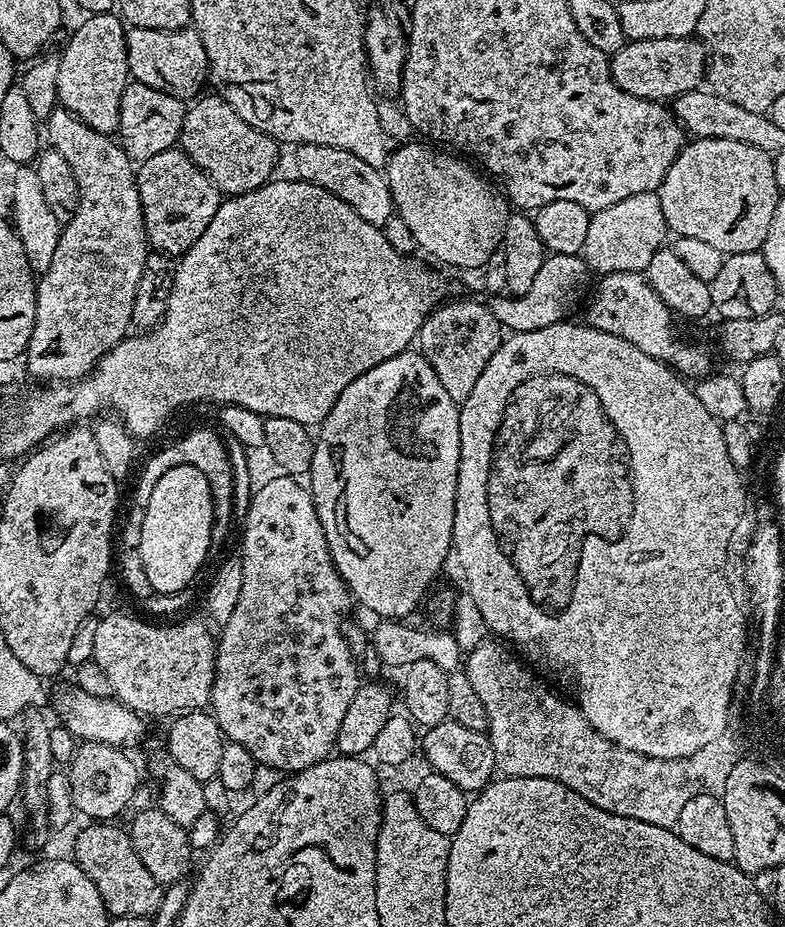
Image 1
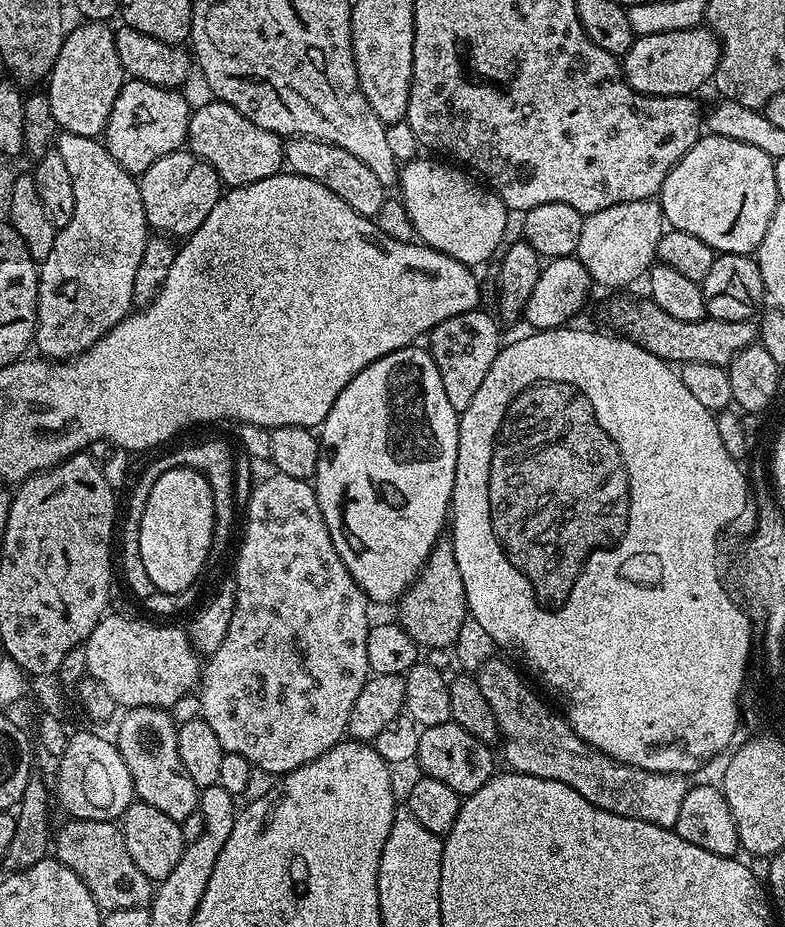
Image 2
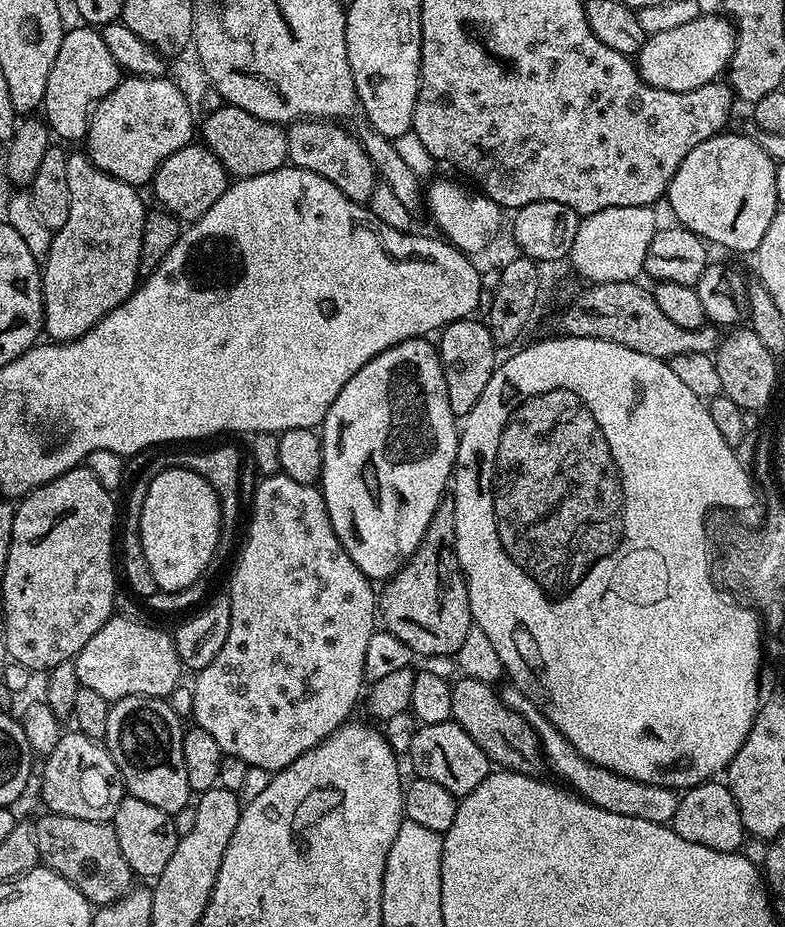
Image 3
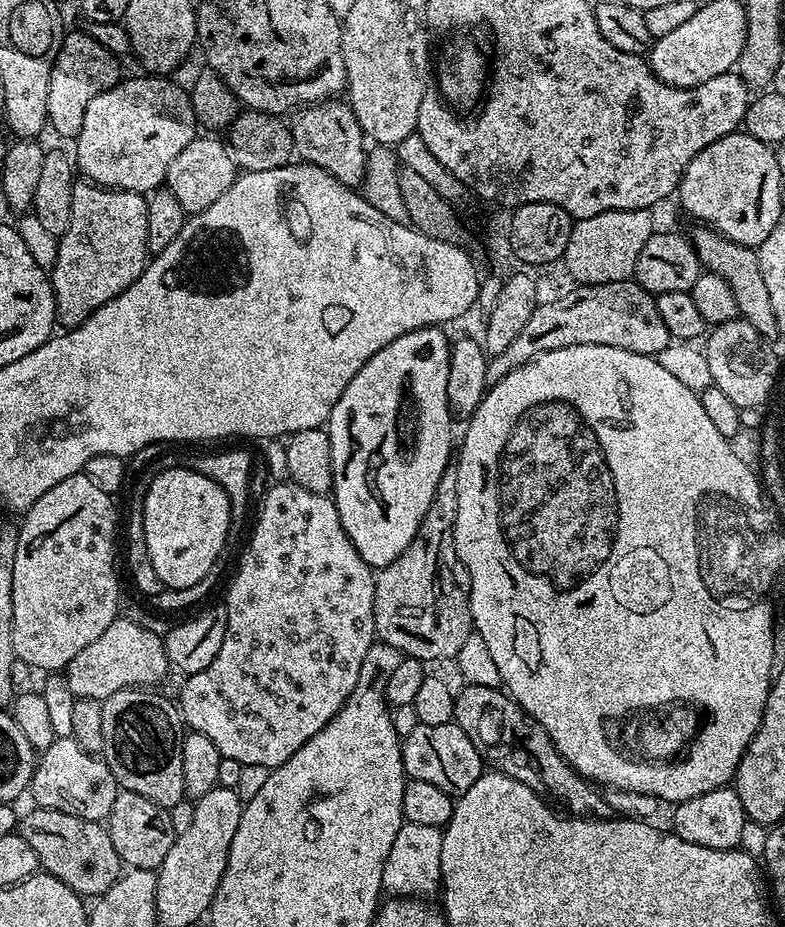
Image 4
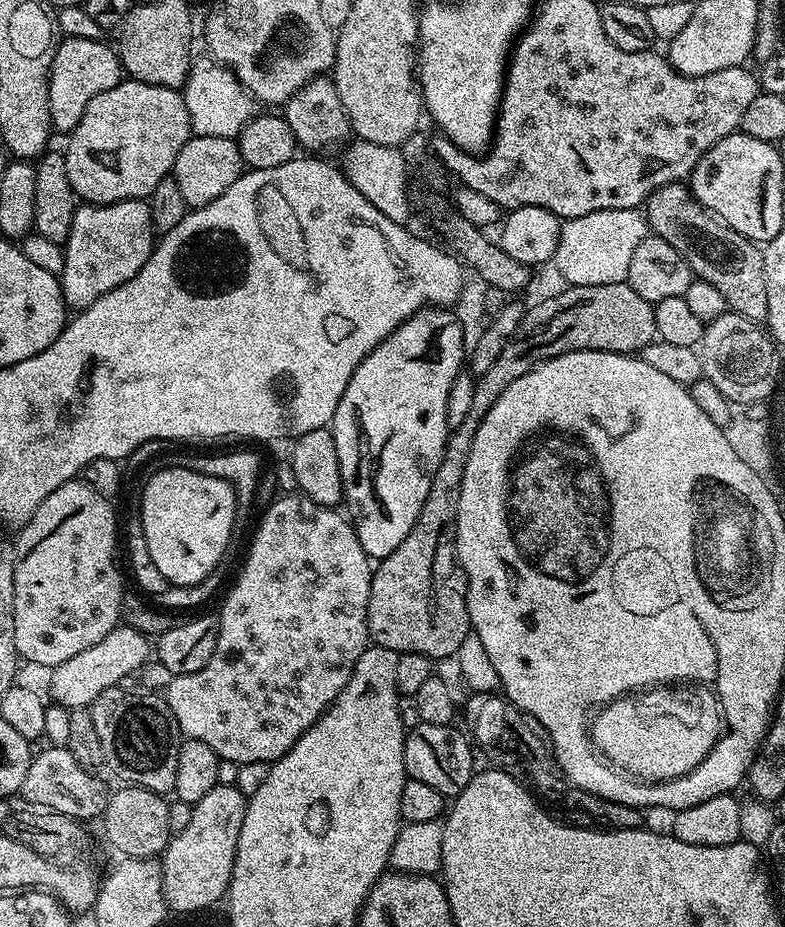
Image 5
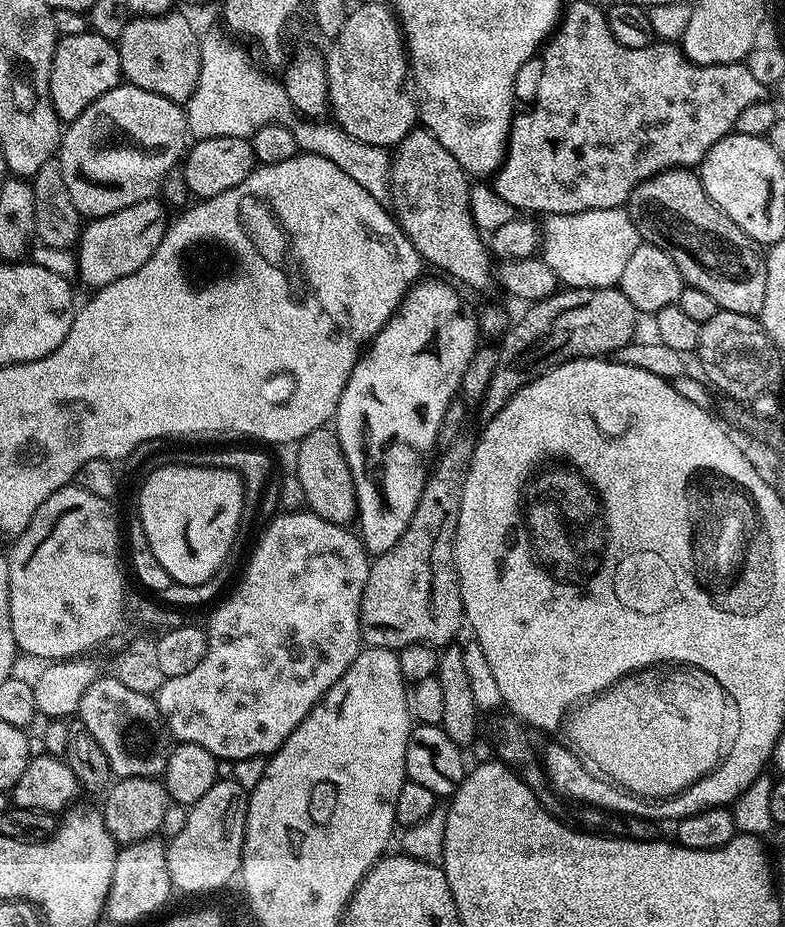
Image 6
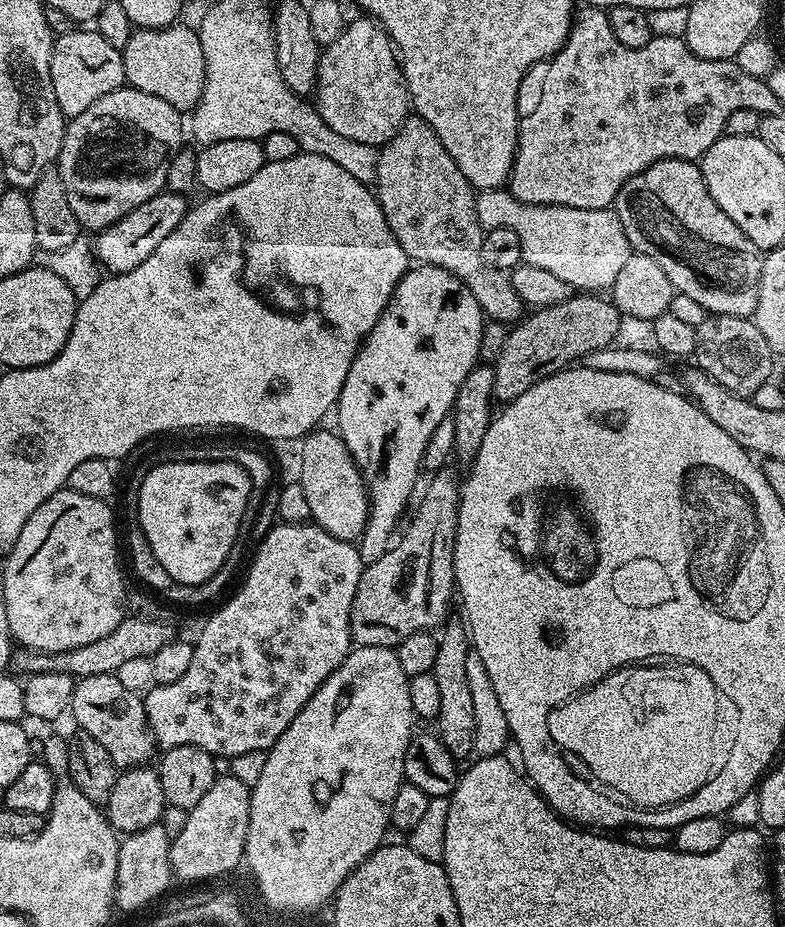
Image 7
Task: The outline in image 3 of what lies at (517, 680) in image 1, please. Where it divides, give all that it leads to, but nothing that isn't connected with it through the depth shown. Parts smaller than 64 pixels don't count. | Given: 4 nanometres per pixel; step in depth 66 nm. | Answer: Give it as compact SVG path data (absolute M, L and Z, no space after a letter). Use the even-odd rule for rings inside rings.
M511 686L499 689L500 698L504 705L519 714L526 723L538 734L540 746L544 749L544 758L549 769L553 768L559 779L580 799L598 806L602 810L610 810L610 814L626 814L630 818L646 818L646 822L668 824L674 818L674 810L678 799L677 793L670 788L661 788L655 784L639 784L625 776L614 774L610 770L591 764L582 758L570 746L570 742L553 724L544 717L544 713L537 708L536 703L528 696L523 696L517 688Z

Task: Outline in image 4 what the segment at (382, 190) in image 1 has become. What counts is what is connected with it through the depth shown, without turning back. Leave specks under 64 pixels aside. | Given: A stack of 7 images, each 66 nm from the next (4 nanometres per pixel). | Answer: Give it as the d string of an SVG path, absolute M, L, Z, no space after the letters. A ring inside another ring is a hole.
M340 98L321 100L318 104L305 104L290 116L292 147L303 163L313 164L326 174L338 178L347 188L359 189L364 183L364 171L369 149L364 148L366 137L358 118L354 118L352 107Z

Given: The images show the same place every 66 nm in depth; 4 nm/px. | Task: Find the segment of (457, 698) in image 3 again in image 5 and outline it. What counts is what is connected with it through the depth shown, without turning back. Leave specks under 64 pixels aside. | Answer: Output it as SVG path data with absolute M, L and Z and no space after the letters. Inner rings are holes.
M472 692L469 697L469 700L465 704L463 701L462 704L462 720L464 716L465 722L468 723L467 731L470 733L471 743L479 751L480 748L484 751L485 758L489 760L487 763L491 767L499 768L501 772L510 774L523 788L527 788L533 796L543 801L557 820L575 828L589 828L603 832L645 827L645 813L641 809L634 806L622 806L622 802L606 802L594 794L586 794L586 790L578 790L572 784L566 783L552 749L550 734L542 726L542 722L538 722L538 718L526 714L518 706L511 704L503 695L495 692Z

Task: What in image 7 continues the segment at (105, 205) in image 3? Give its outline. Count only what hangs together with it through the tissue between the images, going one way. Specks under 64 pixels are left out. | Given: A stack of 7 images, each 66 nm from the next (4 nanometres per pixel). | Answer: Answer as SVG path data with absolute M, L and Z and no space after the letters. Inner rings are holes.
M165 190L150 198L150 202L142 202L142 206L130 210L130 214L118 222L103 228L94 240L94 251L101 269L115 274L134 270L134 266L142 266L142 262L146 262L146 258L158 250L158 242L162 242L162 238L166 238L180 225L190 207L188 199L187 195Z

